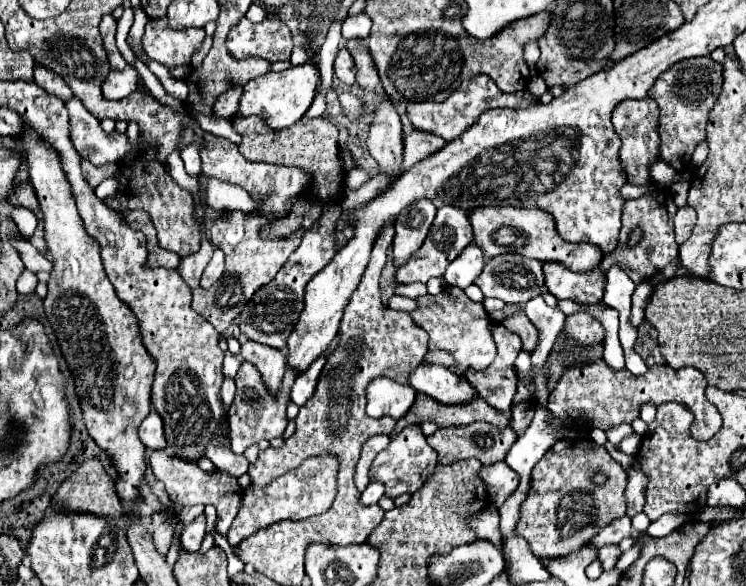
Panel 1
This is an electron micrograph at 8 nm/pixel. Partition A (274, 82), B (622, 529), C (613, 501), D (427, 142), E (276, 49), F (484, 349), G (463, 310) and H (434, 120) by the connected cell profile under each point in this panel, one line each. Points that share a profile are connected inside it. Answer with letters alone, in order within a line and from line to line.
A
B
C
D
E
F G
H

